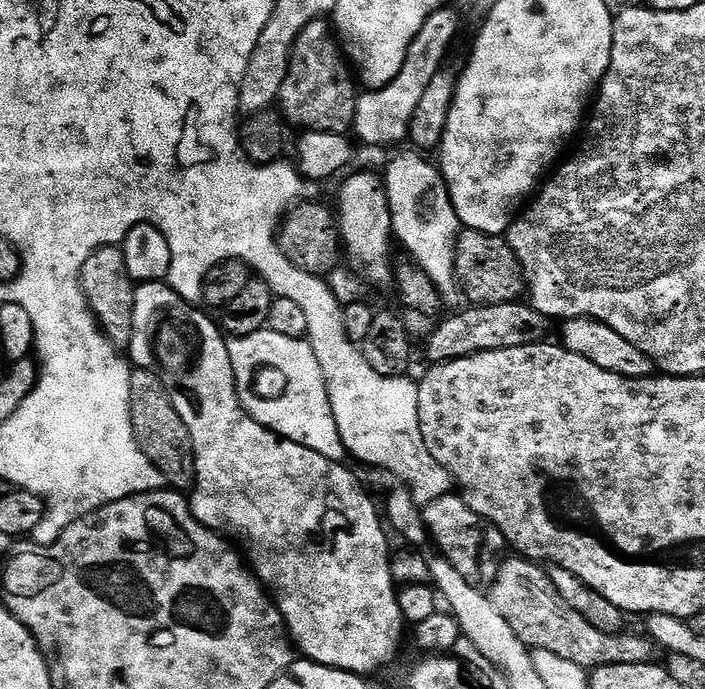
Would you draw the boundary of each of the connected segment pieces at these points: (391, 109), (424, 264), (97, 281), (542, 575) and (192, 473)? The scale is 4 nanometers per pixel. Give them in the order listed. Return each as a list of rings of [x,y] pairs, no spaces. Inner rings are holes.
[[[451,7],[439,8],[434,14],[430,14],[422,30],[418,30],[398,78],[381,88],[365,91],[357,99],[354,121],[357,141],[360,139],[372,148],[388,148],[391,144],[405,143],[408,140],[408,127],[414,118],[414,110],[418,110],[418,101],[422,99],[426,86],[430,86],[430,78],[434,78],[434,74],[438,74],[445,67],[447,60],[444,59],[456,40],[460,20],[452,11]]]
[[[412,152],[398,157],[389,166],[388,173],[382,176],[392,215],[392,231],[399,247],[401,244],[412,255],[409,256],[411,263],[428,275],[439,290],[443,303],[448,305],[454,303],[456,295],[459,297],[462,292],[456,275],[456,240],[462,225],[439,167],[423,155]]]
[[[123,247],[99,248],[98,251],[92,252],[90,258],[86,258],[86,266],[82,266],[80,288],[84,292],[88,308],[96,316],[96,323],[100,325],[101,332],[117,349],[127,349],[131,345],[134,330],[136,284],[126,270]]]
[[[523,558],[512,559],[516,560],[505,559],[491,577],[490,599],[494,610],[498,610],[498,614],[502,614],[502,618],[506,618],[506,622],[510,622],[510,630],[514,630],[514,634],[518,634],[520,641],[528,645],[529,649],[550,650],[550,654],[558,654],[558,658],[567,658],[570,662],[575,662],[576,665],[589,670],[611,664],[653,663],[654,645],[647,635],[627,636],[626,633],[619,632],[619,630],[603,632],[595,629],[594,626],[590,626],[590,622],[586,622],[586,618],[582,618],[582,614],[578,614],[578,610],[574,610],[574,606],[567,604],[566,598],[562,598],[562,594],[558,594],[554,590],[554,582],[539,563]]]
[[[133,371],[130,378],[130,418],[140,449],[164,475],[165,485],[176,490],[191,489],[196,483],[196,455],[192,449],[190,430],[186,430],[186,422],[182,422],[178,410],[174,410],[168,389],[155,371]]]

